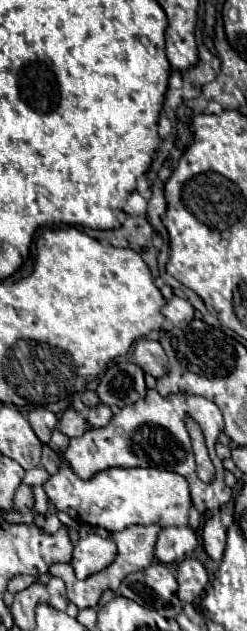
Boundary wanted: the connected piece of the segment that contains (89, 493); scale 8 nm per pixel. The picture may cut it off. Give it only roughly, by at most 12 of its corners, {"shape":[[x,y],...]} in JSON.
{"shape":[[66,464],[44,490],[70,518],[118,532],[188,526],[186,478]]}

